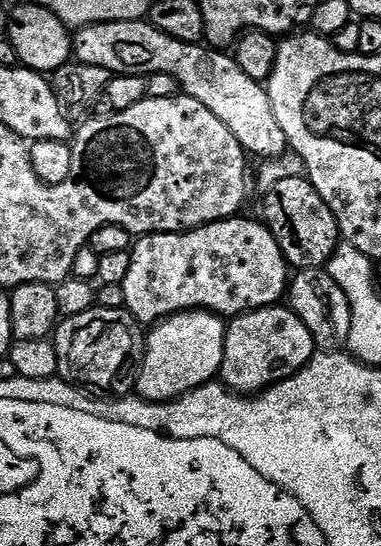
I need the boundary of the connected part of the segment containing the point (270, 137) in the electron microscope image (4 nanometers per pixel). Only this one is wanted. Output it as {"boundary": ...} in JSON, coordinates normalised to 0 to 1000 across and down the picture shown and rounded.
{"boundary":[[[320,37],[207,49],[189,71],[189,97],[197,112],[247,117],[247,125],[278,125],[297,139],[409,134],[451,139],[491,178],[520,183],[520,190],[541,190],[541,198],[625,249],[625,264],[635,264],[640,277],[661,286],[675,282],[682,293],[730,289],[759,273],[751,242],[740,242],[719,198],[709,198],[701,163],[656,147],[656,139],[625,125],[617,104],[585,90],[480,77],[425,59],[388,37]]]}

